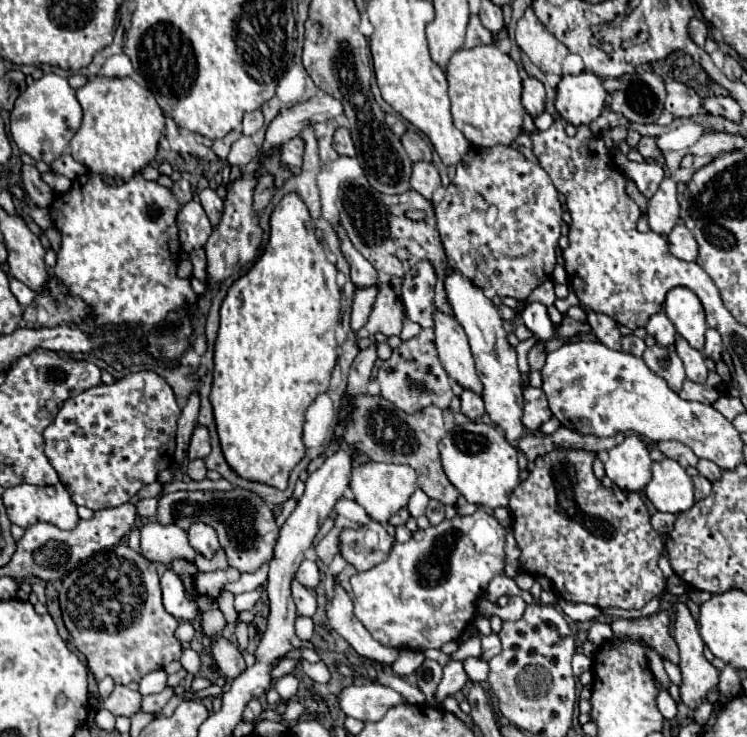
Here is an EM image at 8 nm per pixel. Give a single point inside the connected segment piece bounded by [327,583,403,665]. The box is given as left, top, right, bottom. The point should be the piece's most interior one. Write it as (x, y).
(340, 613)

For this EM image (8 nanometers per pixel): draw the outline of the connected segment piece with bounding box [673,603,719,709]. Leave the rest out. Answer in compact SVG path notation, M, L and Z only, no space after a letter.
M675 603L675 627L673 627L673 639L679 647L679 655L681 655L681 661L679 661L679 667L681 667L681 701L689 707L689 709L695 709L697 705L701 705L705 699L705 693L715 689L717 683L719 683L719 675L717 675L717 669L705 659L703 655L703 649L705 649L705 643L701 641L699 633L697 633L697 623L695 619L691 617L689 609L685 603Z

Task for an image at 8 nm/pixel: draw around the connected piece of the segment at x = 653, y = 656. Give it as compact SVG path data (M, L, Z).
M639 639L639 643L645 647L645 651L647 651L647 659L649 659L649 665L651 665L651 671L653 671L653 675L661 681L661 685L665 687L665 689L669 689L669 677L667 677L667 673L665 673L665 669L663 669L663 659L659 657L659 653L653 649L653 647L647 647L647 643L643 643L641 639Z

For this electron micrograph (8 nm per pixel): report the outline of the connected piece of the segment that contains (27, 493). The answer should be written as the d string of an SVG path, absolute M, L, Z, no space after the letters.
M21 483L21 485L9 487L3 493L3 503L5 503L5 509L7 509L9 521L19 525L19 527L31 527L37 521L45 521L45 523L51 523L59 529L73 529L79 521L77 505L71 501L71 497L67 495L67 489L61 483L57 483L57 485Z

